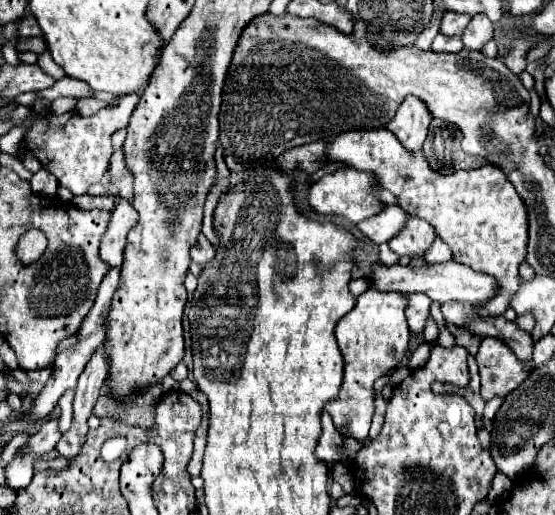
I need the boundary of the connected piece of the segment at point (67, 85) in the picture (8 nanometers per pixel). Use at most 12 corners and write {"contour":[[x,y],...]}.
{"contour":[[65,76],[39,98],[93,98],[95,90],[81,80]]}

